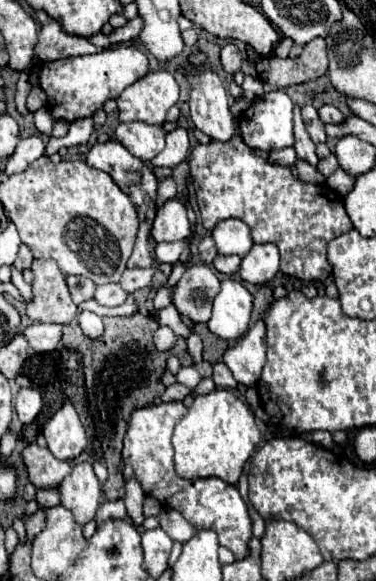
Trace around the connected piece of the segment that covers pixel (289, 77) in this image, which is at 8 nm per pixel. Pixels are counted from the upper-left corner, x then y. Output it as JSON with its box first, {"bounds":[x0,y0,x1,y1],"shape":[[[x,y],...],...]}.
{"bounds":[257,37,327,89],"shape":[[[317,37],[305,45],[305,51],[297,59],[279,59],[275,55],[263,57],[257,63],[259,79],[275,89],[319,79],[327,73],[327,45],[323,37]]]}

